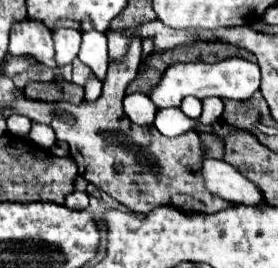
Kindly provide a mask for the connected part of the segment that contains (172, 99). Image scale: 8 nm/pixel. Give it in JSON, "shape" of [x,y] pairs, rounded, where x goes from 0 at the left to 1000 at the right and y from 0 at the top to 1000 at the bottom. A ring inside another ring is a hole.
{"shape":[[[817,216],[773,239],[622,239],[594,261],[572,313],[536,343],[536,366],[565,403],[608,403],[644,396],[665,358],[709,358],[716,373],[781,358],[781,366],[831,366],[831,373],[888,373],[910,358],[917,336],[932,336],[939,306],[939,261],[924,239],[874,224],[874,216]]]}

